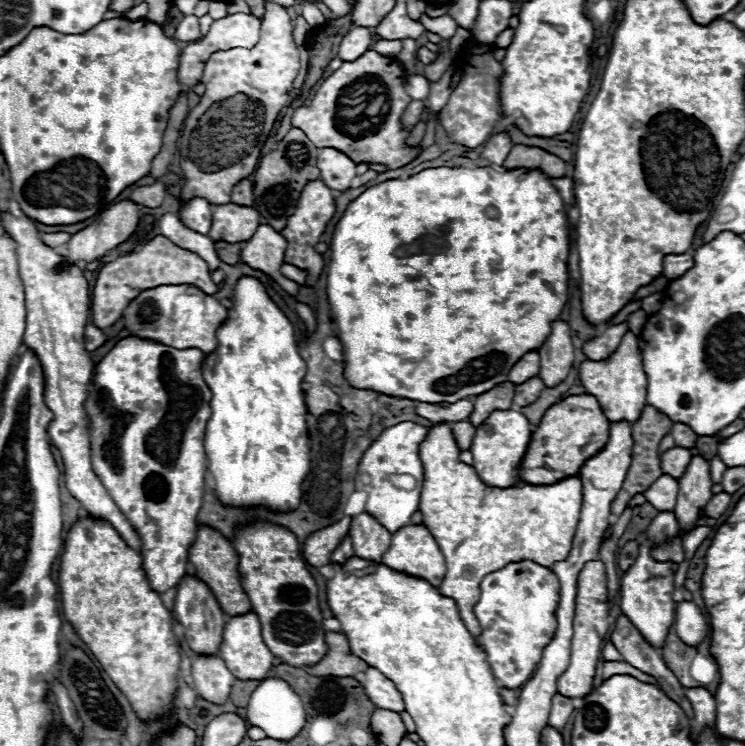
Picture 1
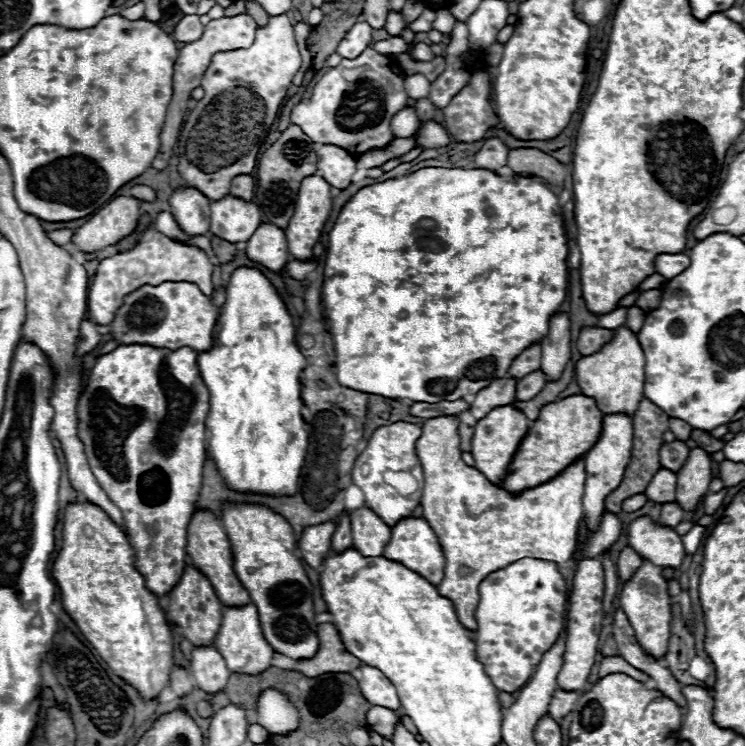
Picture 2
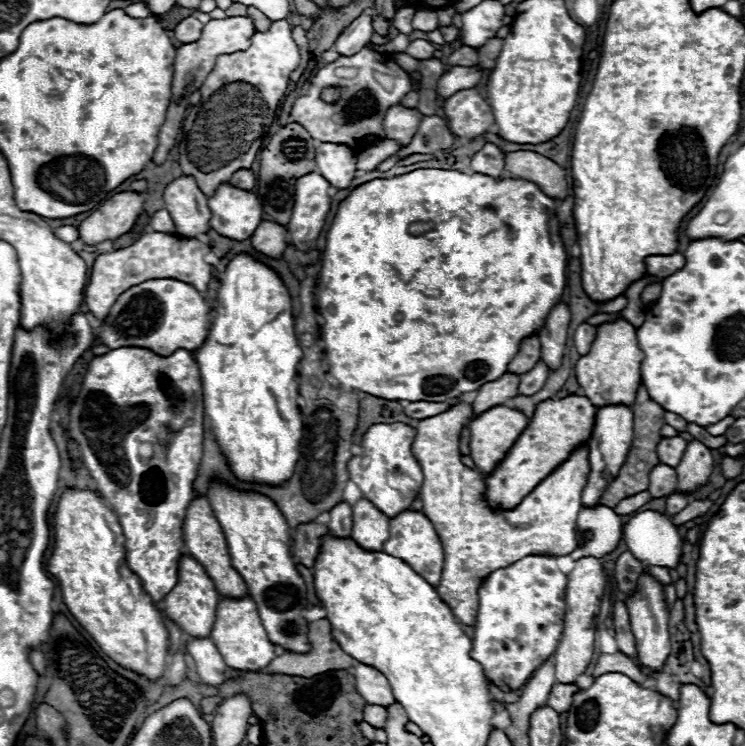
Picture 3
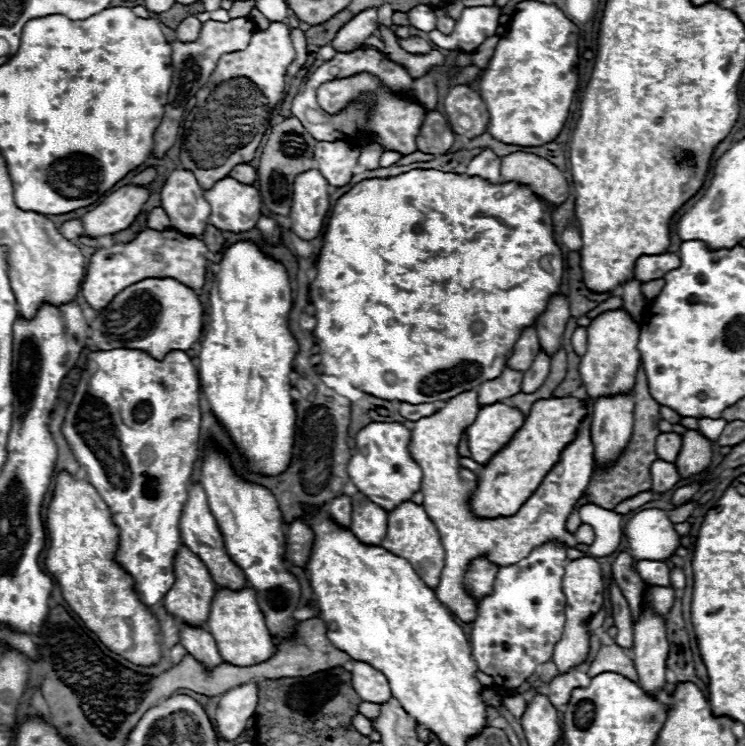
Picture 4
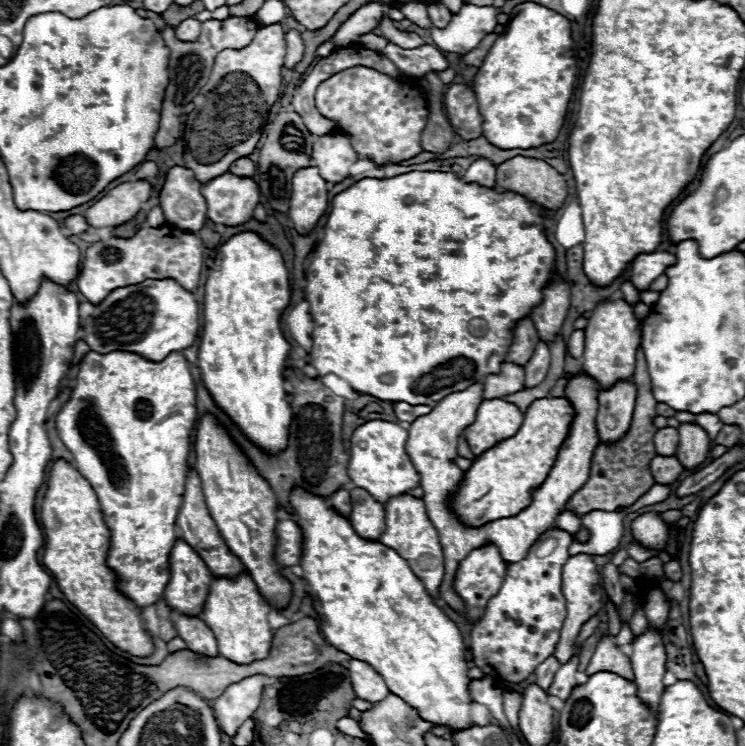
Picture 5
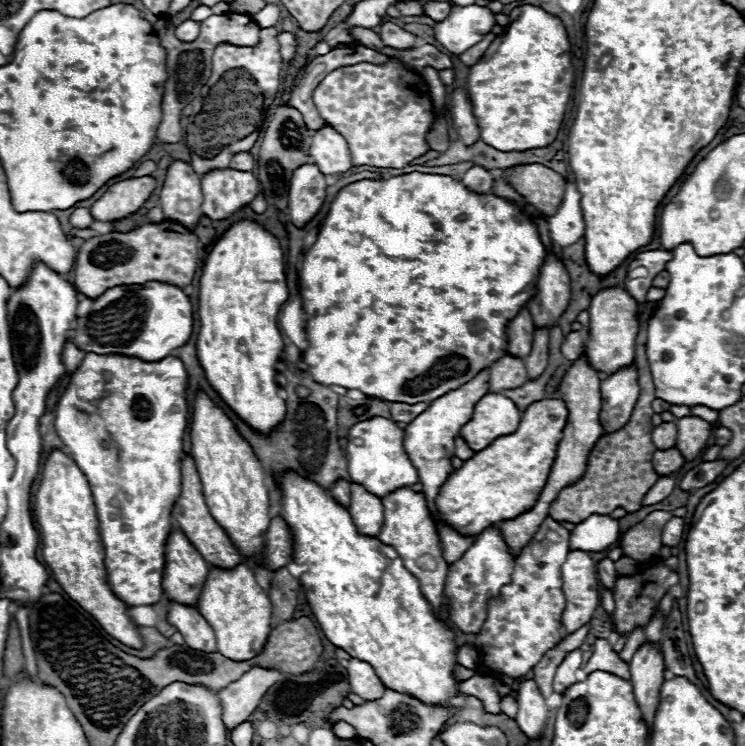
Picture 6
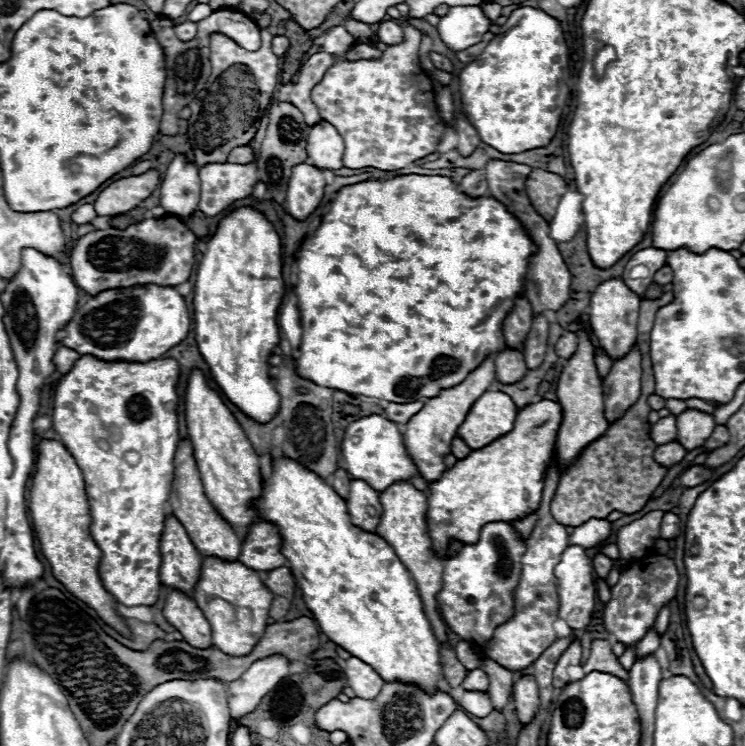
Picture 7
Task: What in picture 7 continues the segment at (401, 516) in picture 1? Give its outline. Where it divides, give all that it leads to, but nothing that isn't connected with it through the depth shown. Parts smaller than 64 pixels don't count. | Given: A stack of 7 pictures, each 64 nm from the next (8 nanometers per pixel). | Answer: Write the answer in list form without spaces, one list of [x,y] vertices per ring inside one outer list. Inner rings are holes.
[[[378,414],[360,418],[346,428],[344,442],[342,442],[342,456],[344,456],[344,464],[346,464],[344,468],[348,470],[350,478],[364,480],[376,492],[384,492],[392,484],[412,480],[418,474],[416,466],[412,464],[412,460],[406,454],[406,446],[402,442],[402,432],[398,430],[396,422],[392,422],[384,416],[378,416]]]

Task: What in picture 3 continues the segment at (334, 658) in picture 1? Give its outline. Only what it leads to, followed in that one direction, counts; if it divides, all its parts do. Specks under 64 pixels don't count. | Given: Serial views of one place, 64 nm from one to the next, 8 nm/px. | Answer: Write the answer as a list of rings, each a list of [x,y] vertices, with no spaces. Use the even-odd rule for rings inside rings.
[[[326,618],[310,624],[308,638],[312,642],[312,652],[308,654],[284,652],[282,656],[276,656],[264,670],[292,676],[316,676],[326,670],[336,668],[346,670],[356,662],[332,638],[332,624],[328,624]]]

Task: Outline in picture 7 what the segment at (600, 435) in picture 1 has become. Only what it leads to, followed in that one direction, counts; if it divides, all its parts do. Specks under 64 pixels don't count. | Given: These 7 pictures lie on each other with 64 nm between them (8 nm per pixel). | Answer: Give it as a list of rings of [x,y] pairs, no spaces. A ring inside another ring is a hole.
[[[540,400],[522,408],[514,428],[470,456],[448,468],[438,482],[428,488],[428,528],[434,548],[446,556],[450,538],[464,544],[478,540],[480,528],[490,522],[512,522],[532,514],[540,500],[544,478],[554,456],[558,430],[562,424],[562,406],[552,400]]]

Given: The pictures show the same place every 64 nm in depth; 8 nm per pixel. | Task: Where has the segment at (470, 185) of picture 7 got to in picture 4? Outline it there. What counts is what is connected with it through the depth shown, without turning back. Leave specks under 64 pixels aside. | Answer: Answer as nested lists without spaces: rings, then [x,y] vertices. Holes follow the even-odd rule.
[[[484,148],[484,150],[468,164],[466,174],[468,174],[468,176],[480,176],[480,178],[486,178],[486,180],[490,180],[490,182],[498,182],[498,180],[500,180],[500,164],[502,164],[502,158],[496,156],[490,148]]]

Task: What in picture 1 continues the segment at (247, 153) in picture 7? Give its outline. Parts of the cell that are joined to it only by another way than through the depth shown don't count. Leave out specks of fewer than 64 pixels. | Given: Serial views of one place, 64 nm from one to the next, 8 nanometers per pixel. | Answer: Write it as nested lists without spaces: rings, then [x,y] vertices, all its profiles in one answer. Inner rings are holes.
[[[242,180],[240,184],[236,184],[236,188],[232,190],[232,204],[238,206],[252,206],[254,204],[254,192],[252,192],[252,182],[250,180]]]

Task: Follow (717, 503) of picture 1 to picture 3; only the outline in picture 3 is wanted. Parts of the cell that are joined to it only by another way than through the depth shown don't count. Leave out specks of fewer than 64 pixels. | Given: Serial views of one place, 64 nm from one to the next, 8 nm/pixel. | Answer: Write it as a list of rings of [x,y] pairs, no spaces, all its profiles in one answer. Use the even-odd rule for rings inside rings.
[[[694,500],[694,502],[690,502],[690,504],[674,518],[674,524],[684,524],[684,522],[696,518],[696,516],[706,514],[706,512],[712,508],[712,504],[714,504],[712,500]]]

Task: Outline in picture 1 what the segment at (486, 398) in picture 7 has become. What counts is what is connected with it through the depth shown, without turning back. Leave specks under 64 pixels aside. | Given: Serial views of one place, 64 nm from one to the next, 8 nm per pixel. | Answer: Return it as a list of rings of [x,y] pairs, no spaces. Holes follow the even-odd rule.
[[[496,410],[476,428],[470,452],[474,456],[474,470],[478,478],[492,488],[512,488],[520,486],[520,462],[532,440],[532,426],[524,414],[516,410]]]

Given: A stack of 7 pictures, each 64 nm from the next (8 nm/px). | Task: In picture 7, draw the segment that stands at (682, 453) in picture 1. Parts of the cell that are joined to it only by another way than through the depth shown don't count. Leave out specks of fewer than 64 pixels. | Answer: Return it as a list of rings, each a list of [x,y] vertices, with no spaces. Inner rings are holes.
[[[668,416],[668,418],[660,418],[652,430],[650,430],[650,438],[660,446],[660,444],[668,444],[676,440],[676,418]]]

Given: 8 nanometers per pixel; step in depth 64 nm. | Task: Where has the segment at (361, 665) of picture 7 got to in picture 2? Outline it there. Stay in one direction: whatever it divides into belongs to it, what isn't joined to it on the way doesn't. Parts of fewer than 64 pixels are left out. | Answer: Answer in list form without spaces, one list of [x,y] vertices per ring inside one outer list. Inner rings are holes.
[[[362,666],[358,670],[358,684],[360,690],[364,692],[364,698],[374,704],[374,706],[384,706],[390,710],[400,710],[400,698],[396,694],[396,688],[392,682],[376,668],[372,666]]]

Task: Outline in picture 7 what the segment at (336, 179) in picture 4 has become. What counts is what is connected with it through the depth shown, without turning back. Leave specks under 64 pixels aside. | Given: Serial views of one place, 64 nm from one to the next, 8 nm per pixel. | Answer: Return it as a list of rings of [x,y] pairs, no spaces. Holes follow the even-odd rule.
[[[320,122],[310,128],[308,134],[308,158],[320,170],[340,170],[344,168],[344,140],[336,128],[328,122]]]

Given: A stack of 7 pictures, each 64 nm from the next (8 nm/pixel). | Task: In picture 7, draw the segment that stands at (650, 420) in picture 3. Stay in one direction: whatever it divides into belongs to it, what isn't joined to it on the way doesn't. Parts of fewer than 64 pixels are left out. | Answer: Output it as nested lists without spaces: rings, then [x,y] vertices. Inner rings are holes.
[[[672,291],[664,293],[658,300],[642,300],[640,302],[640,316],[638,316],[638,350],[642,356],[642,394],[638,398],[638,402],[624,414],[622,420],[618,420],[614,426],[610,426],[604,436],[600,436],[598,440],[594,440],[580,456],[580,460],[562,474],[558,490],[550,502],[550,514],[554,516],[556,522],[564,524],[564,526],[580,526],[590,518],[606,518],[610,512],[620,510],[624,514],[634,514],[638,510],[644,508],[644,504],[650,500],[650,494],[656,490],[656,486],[662,482],[662,478],[666,476],[666,468],[658,466],[654,462],[654,450],[656,444],[650,438],[650,428],[652,424],[648,422],[648,414],[652,412],[652,408],[648,406],[648,396],[654,392],[654,372],[652,372],[652,360],[648,356],[648,340],[650,340],[650,330],[654,324],[654,314],[660,306],[669,304],[674,299]]]

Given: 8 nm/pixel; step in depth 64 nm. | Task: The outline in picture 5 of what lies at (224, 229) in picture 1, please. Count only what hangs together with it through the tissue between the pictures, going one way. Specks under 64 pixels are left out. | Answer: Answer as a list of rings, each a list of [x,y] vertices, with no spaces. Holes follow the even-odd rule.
[[[230,172],[214,178],[212,182],[202,186],[202,196],[208,204],[208,218],[216,224],[224,226],[242,226],[244,222],[252,220],[254,208],[260,204],[260,190],[252,178],[240,178]]]

